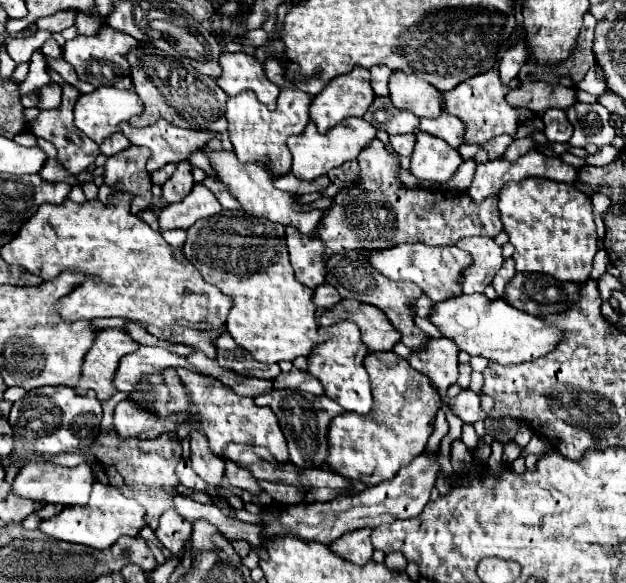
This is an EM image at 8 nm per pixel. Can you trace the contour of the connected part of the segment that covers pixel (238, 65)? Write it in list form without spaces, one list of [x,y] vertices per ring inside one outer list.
[[[222,53],[220,65],[222,75],[216,79],[216,83],[226,91],[226,95],[232,97],[250,89],[270,111],[276,109],[280,89],[264,77],[262,63],[258,59],[248,57],[246,53]]]

